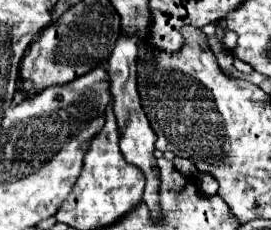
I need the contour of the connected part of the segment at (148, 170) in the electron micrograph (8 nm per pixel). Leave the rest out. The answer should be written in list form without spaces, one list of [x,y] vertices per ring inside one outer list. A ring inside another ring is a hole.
[[[120,35],[120,41],[116,43],[116,49],[112,51],[112,57],[108,59],[108,75],[110,75],[110,89],[114,93],[114,115],[118,121],[120,131],[120,151],[126,157],[128,163],[138,165],[146,175],[146,189],[144,189],[144,203],[156,213],[156,201],[158,201],[158,169],[156,169],[156,157],[154,157],[154,141],[156,135],[142,111],[140,97],[136,91],[136,55],[138,45],[136,37],[124,37]]]

